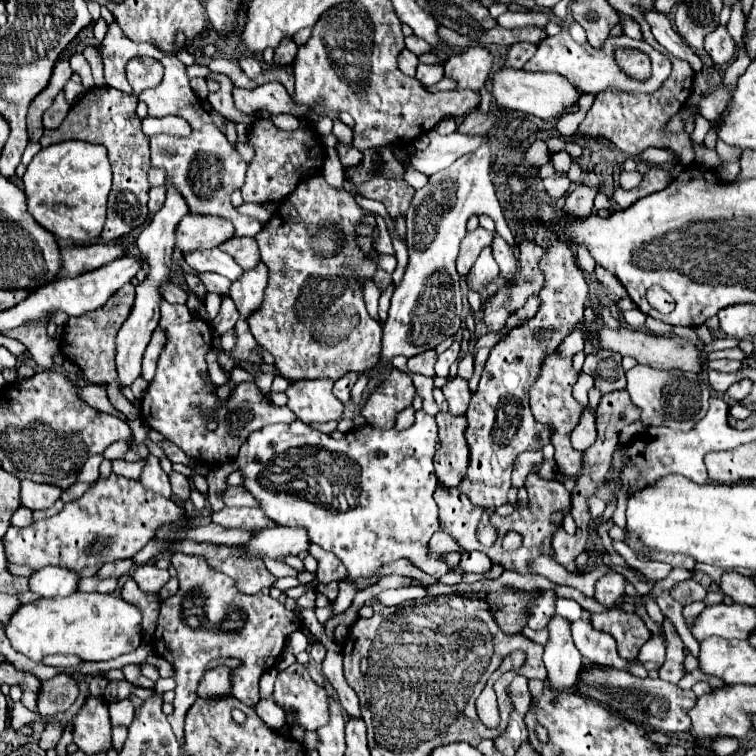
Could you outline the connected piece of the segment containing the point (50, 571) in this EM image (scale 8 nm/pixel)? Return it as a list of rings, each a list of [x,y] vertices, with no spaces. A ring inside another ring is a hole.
[[[46,566],[36,570],[30,578],[30,590],[42,598],[54,596],[70,596],[76,592],[78,576],[70,574],[70,570],[58,570],[56,566]]]

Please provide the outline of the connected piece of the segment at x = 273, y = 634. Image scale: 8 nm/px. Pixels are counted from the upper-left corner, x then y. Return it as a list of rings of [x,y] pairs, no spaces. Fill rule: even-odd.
[[[174,554],[172,564],[180,578],[180,590],[160,600],[160,616],[154,632],[154,650],[164,660],[168,660],[174,668],[176,682],[176,698],[174,712],[168,716],[176,740],[184,746],[184,718],[192,702],[196,700],[196,690],[204,672],[216,660],[236,658],[240,666],[230,668],[232,678],[232,694],[246,706],[256,706],[258,696],[258,680],[260,676],[272,668],[282,654],[286,638],[302,628],[302,620],[296,612],[290,612],[278,600],[264,594],[242,594],[234,586],[234,580],[226,574],[210,570],[202,558]]]

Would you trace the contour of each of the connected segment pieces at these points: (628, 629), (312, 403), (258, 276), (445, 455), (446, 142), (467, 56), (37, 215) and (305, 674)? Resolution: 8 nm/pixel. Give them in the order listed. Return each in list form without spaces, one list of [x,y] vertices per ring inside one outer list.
[[[604,610],[590,618],[596,630],[608,632],[614,636],[618,644],[618,654],[624,660],[634,660],[640,646],[650,638],[648,628],[644,622],[626,610]]]
[[[298,380],[286,390],[288,408],[304,424],[330,422],[342,418],[342,402],[332,394],[332,380]]]
[[[258,264],[254,270],[244,272],[244,276],[238,282],[232,282],[230,298],[234,300],[244,320],[262,306],[266,284],[268,284],[268,268],[264,264]]]
[[[448,412],[436,414],[438,434],[442,440],[442,448],[434,456],[434,470],[438,482],[446,482],[446,486],[456,486],[466,472],[468,450],[464,440],[466,418],[464,416],[450,416]]]
[[[432,130],[432,142],[426,150],[418,150],[408,156],[408,166],[414,170],[432,176],[442,168],[448,168],[456,158],[462,154],[468,154],[470,150],[476,150],[482,144],[484,136],[476,138],[466,138],[462,134],[450,134],[450,136],[440,136],[436,130]]]
[[[472,46],[458,56],[446,60],[446,78],[456,82],[458,90],[474,90],[480,94],[492,70],[492,54],[480,46]]]
[[[68,140],[46,146],[28,164],[22,180],[28,212],[54,236],[84,244],[102,232],[106,220],[106,200],[112,184],[106,146],[82,140]]]
[[[294,662],[276,678],[274,700],[286,714],[286,726],[302,726],[304,730],[318,730],[328,722],[326,690],[316,684],[308,668]]]

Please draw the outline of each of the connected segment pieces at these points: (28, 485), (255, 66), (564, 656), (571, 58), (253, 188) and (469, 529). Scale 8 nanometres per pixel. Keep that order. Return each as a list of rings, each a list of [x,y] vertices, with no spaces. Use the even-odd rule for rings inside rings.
[[[22,480],[20,502],[22,502],[22,506],[26,506],[30,510],[46,510],[60,498],[60,494],[62,494],[62,490],[58,490],[56,486],[46,486],[46,484],[38,484],[32,480]]]
[[[240,58],[240,68],[244,70],[244,74],[248,78],[256,78],[260,72],[262,72],[262,62],[260,58]]]
[[[554,614],[550,624],[550,638],[544,646],[544,664],[548,670],[550,690],[566,690],[576,684],[578,670],[582,666],[582,654],[572,642],[570,622],[560,614]]]
[[[562,30],[560,34],[552,36],[552,38],[544,38],[540,44],[538,44],[538,50],[536,54],[526,62],[524,70],[528,72],[558,72],[560,76],[568,78],[570,84],[574,84],[574,88],[580,92],[580,94],[600,94],[604,90],[622,90],[622,92],[654,92],[662,86],[662,82],[670,76],[670,60],[660,54],[658,50],[654,50],[650,44],[646,42],[638,42],[638,40],[632,40],[628,38],[626,34],[620,34],[620,36],[608,36],[604,46],[602,48],[594,48],[590,42],[584,42],[584,44],[578,44],[568,30]],[[616,46],[626,46],[626,48],[638,48],[638,50],[644,50],[650,60],[652,60],[652,76],[650,80],[646,82],[630,82],[630,78],[618,68],[618,64],[614,62],[612,58],[612,52]]]
[[[264,114],[262,122],[256,122],[250,132],[250,144],[256,150],[256,156],[252,164],[248,166],[244,186],[242,186],[242,196],[244,202],[254,202],[254,204],[266,204],[274,202],[280,198],[286,198],[296,184],[316,172],[320,168],[320,144],[314,140],[310,134],[296,130],[296,132],[282,132],[278,130],[268,114]]]
[[[444,484],[436,486],[434,500],[440,508],[440,526],[444,532],[450,532],[458,544],[478,544],[478,526],[482,508],[470,504],[470,500],[458,488],[446,488]]]

